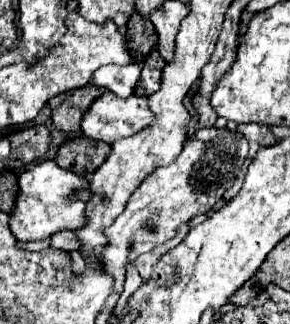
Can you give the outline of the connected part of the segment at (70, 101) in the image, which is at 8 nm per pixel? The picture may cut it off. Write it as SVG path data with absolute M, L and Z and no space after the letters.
M87 83L85 87L79 87L75 91L67 91L63 95L51 97L49 99L49 105L53 109L53 125L59 131L77 135L81 131L83 113L103 93L105 93L103 87L97 87L93 83Z

